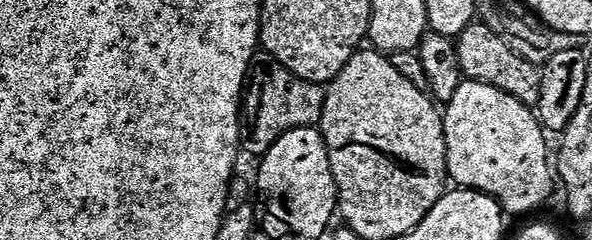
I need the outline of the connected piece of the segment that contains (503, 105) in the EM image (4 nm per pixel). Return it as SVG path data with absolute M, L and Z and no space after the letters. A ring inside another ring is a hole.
M464 79L457 87L457 95L446 102L443 130L447 140L447 172L456 186L487 193L498 201L507 215L531 213L538 205L546 203L547 196L551 193L553 161L552 158L551 161L547 158L548 134L532 106L492 85Z

